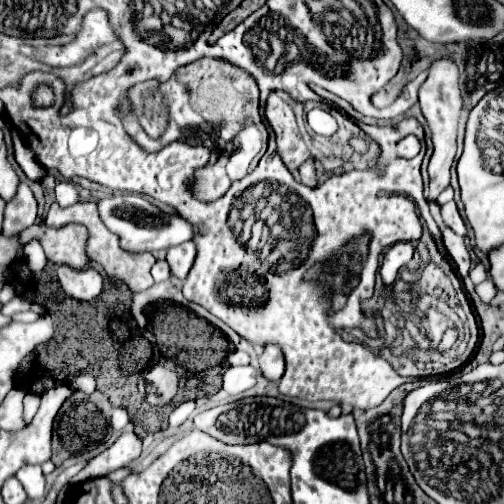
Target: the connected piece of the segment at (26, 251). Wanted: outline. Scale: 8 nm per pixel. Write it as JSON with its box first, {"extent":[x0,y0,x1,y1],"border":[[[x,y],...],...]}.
{"extent":[22,242,46,272],"border":[[[30,242],[30,244],[26,244],[24,248],[22,248],[22,254],[24,254],[24,260],[26,260],[26,264],[28,264],[28,268],[32,270],[32,272],[42,272],[44,270],[44,266],[46,266],[46,254],[44,254],[44,250],[42,250],[42,246],[40,246],[40,242]]]}

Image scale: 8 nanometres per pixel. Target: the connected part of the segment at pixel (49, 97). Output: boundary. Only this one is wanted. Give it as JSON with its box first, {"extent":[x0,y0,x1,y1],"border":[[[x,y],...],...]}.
{"extent":[36,86,54,106],"border":[[[40,86],[38,92],[36,92],[36,106],[48,106],[48,104],[52,104],[52,100],[54,100],[52,88]]]}

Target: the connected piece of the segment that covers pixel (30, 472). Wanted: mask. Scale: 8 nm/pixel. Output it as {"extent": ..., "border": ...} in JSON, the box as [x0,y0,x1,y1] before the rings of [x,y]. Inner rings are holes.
{"extent":[16,466,46,500],"border":[[[24,466],[16,478],[24,486],[30,500],[40,500],[46,496],[46,476],[40,466]]]}

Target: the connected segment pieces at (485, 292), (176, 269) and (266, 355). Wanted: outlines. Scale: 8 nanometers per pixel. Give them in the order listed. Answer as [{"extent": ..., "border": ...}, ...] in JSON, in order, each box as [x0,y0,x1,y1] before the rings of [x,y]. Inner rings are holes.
[{"extent":[476,278,496,302],"border":[[[486,278],[482,284],[478,284],[476,286],[476,292],[478,292],[478,296],[484,300],[484,302],[490,302],[494,296],[496,296],[496,286],[494,286],[494,282],[490,280],[490,278]]]},{"extent":[166,242,196,280],"border":[[[186,242],[186,244],[180,244],[180,246],[174,246],[168,250],[166,254],[166,260],[170,264],[170,270],[176,278],[184,280],[194,264],[194,258],[196,258],[196,246],[194,242]]]},{"extent":[260,344,284,380],"border":[[[266,344],[260,356],[260,368],[268,380],[280,380],[284,374],[284,354],[276,344]]]}]

